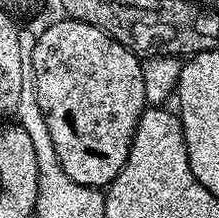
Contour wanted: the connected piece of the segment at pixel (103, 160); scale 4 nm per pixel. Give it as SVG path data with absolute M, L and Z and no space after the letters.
M72 19L65 21L55 21L39 38L35 41L35 46L29 49L29 73L35 76L33 88L37 107L41 107L45 123L49 127L49 139L53 139L53 151L57 151L57 159L60 160L61 167L64 168L65 175L69 175L71 181L76 181L82 185L92 187L106 187L110 185L112 179L123 169L123 164L127 161L127 156L131 150L131 140L137 136L139 128L139 117L143 110L148 108L145 99L145 79L143 78L143 61L135 53L106 34L104 30L98 29L97 26L91 26L87 22L81 22Z

